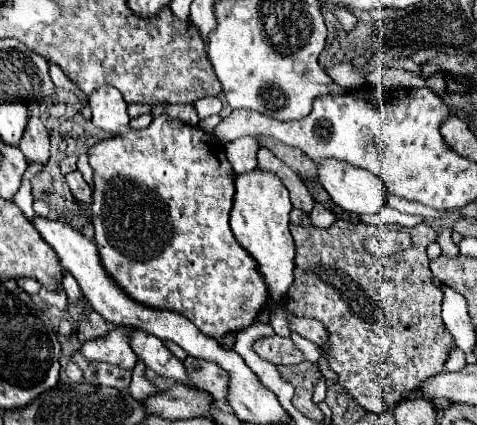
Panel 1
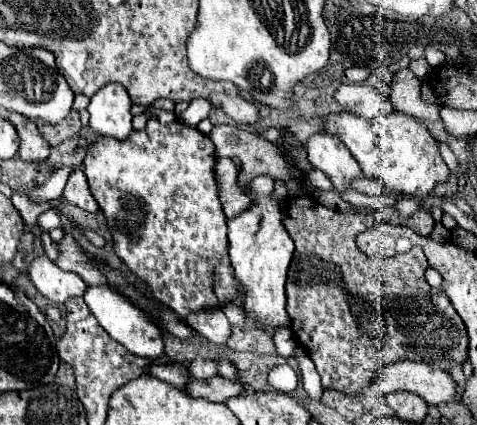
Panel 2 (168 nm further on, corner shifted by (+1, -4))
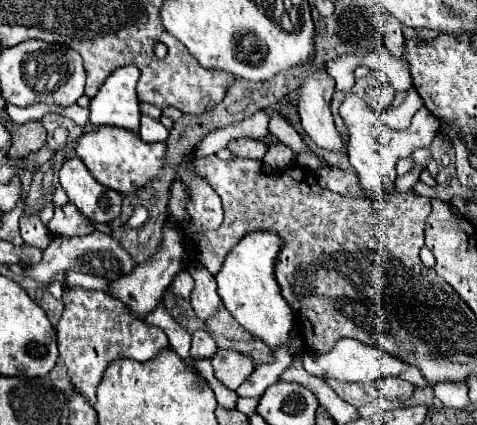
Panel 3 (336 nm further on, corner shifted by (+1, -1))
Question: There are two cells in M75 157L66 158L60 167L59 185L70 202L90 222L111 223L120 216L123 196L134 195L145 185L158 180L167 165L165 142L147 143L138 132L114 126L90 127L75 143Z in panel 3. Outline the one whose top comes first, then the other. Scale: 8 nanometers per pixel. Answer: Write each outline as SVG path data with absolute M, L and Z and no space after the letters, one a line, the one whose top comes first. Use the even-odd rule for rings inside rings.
M114 126L90 127L75 143L75 155L82 159L92 177L107 189L128 197L158 180L167 165L165 142L147 143L138 132Z
M80 157L66 158L60 167L59 185L70 202L90 222L111 223L120 216L123 195L100 185Z

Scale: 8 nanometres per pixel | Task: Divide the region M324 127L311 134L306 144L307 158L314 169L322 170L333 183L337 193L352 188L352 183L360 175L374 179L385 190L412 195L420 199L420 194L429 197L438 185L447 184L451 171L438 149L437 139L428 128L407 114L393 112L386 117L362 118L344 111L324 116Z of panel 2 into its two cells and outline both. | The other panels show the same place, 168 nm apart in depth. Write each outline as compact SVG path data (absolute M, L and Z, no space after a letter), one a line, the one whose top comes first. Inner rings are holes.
M344 111L324 116L323 131L339 137L357 160L362 175L382 184L385 190L429 197L438 185L447 184L451 171L428 128L407 114L393 112L386 117L362 118Z
M323 130L311 134L306 144L307 158L314 169L322 170L333 183L337 193L352 188L352 183L357 177L362 175L357 160L354 159L348 147L342 143L339 137Z

